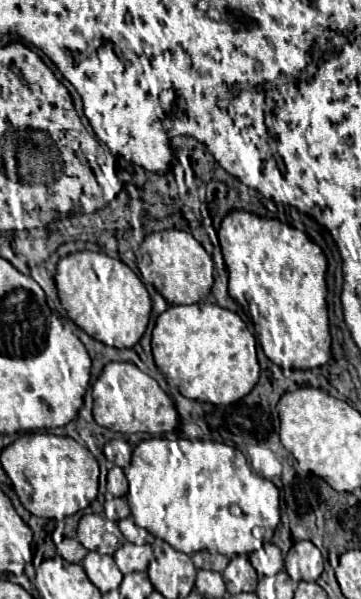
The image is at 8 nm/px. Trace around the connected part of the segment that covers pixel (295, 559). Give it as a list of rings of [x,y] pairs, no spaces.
[[[295,542],[285,556],[285,570],[293,582],[317,580],[323,572],[323,556],[313,542]]]

